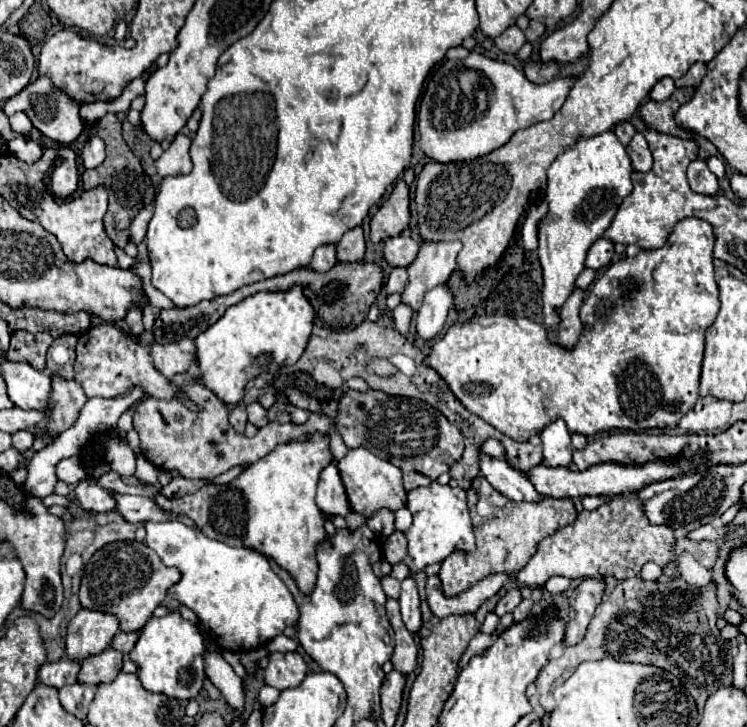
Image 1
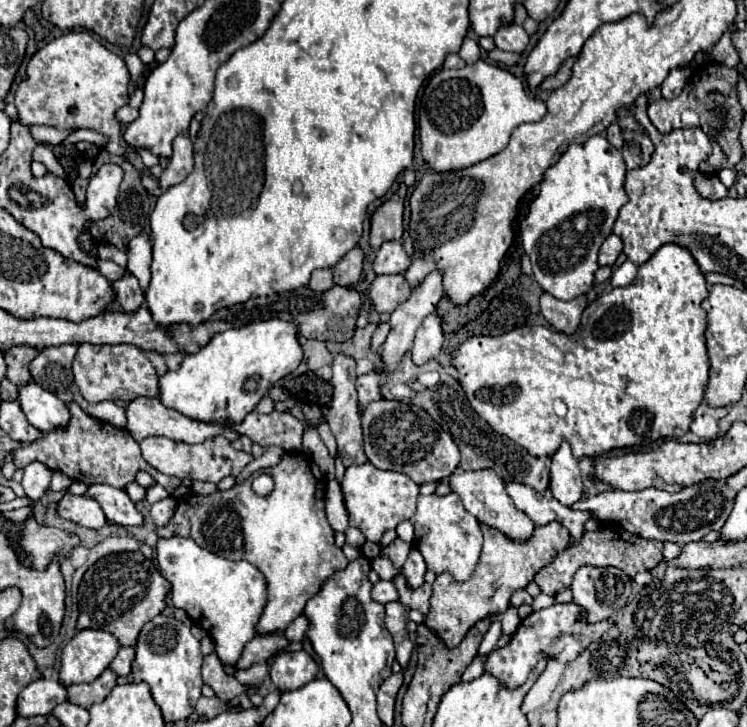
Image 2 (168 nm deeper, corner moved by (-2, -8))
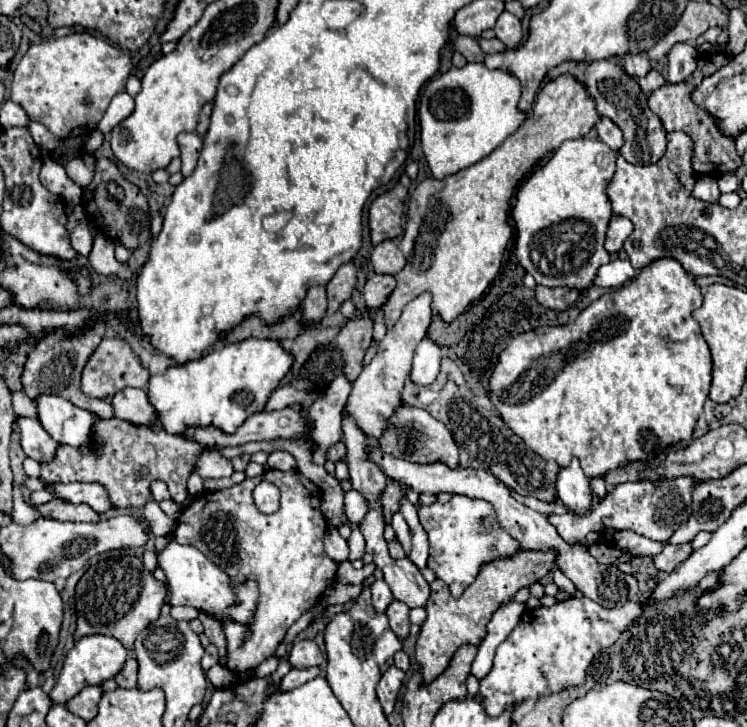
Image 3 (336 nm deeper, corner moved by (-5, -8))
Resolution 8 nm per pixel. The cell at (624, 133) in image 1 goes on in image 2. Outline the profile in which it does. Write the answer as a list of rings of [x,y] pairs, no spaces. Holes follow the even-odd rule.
[[[611,123],[609,127],[607,127],[607,131],[605,131],[607,135],[607,139],[609,139],[609,143],[613,145],[613,147],[617,147],[617,149],[621,149],[623,147],[623,137],[621,137],[621,129],[619,129],[619,125],[617,123]]]

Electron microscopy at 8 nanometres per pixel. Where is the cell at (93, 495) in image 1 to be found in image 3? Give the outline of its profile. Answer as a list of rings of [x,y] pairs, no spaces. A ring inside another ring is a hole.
[[[54,499],[54,501],[40,505],[38,509],[44,517],[52,517],[58,521],[86,521],[86,523],[100,521],[100,515],[96,511],[92,511],[92,507],[88,507],[86,503],[74,505],[64,499]]]

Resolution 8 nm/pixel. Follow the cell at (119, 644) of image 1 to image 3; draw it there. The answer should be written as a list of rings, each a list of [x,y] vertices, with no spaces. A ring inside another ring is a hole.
[[[130,655],[122,667],[122,671],[114,677],[116,683],[124,689],[134,689],[136,687],[136,673],[138,673],[138,661],[134,655]]]

